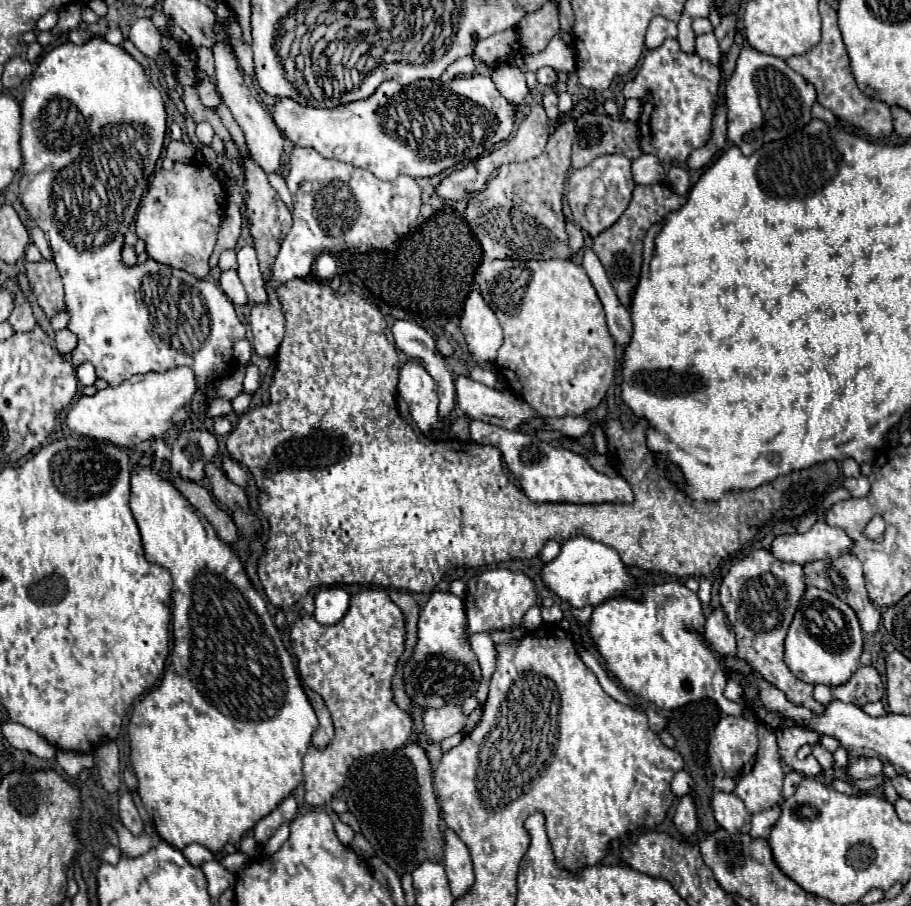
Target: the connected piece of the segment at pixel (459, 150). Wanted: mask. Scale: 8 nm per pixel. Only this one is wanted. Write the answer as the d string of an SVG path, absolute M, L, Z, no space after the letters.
M482 73L470 77L456 77L448 83L442 83L438 79L420 79L410 85L400 85L398 81L384 81L368 99L338 105L334 109L304 107L292 99L278 99L272 117L278 129L294 145L314 147L322 157L338 159L368 169L382 181L392 181L398 175L408 175L414 179L434 177L464 159L476 159L482 153L490 151L496 143L504 141L514 127L510 103L500 95L490 75Z

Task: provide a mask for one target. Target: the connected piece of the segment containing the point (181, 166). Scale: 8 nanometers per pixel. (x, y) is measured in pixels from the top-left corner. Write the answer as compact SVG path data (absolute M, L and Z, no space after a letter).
M176 161L172 169L154 171L136 215L136 231L146 243L148 257L174 269L182 269L194 277L206 277L208 259L220 231L224 203L224 187L216 173L204 163Z

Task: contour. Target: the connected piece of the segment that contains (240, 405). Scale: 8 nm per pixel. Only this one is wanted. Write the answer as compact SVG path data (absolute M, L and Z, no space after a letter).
M242 391L242 393L232 401L232 407L234 407L236 413L244 413L244 411L250 407L250 403L252 403L252 395Z

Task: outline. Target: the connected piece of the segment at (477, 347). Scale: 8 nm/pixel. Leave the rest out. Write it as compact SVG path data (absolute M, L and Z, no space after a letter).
M472 291L468 295L460 317L460 329L470 357L478 365L496 361L496 353L502 345L502 327L492 309L480 297L480 291Z

